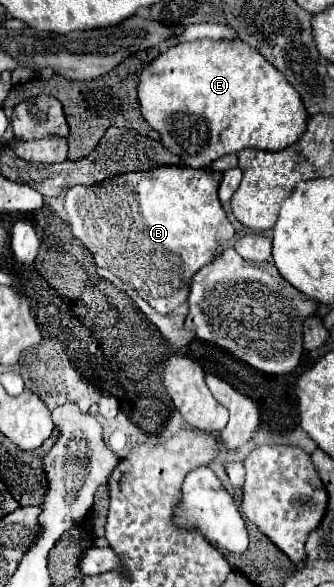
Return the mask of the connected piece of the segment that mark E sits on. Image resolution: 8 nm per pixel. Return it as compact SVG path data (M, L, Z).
M196 39L178 43L164 49L142 73L138 75L138 103L144 121L160 133L162 145L178 155L186 167L206 169L212 161L228 153L238 153L246 147L264 151L282 151L300 139L306 131L308 113L300 95L286 83L286 77L274 69L268 59L262 59L248 43L240 39Z

